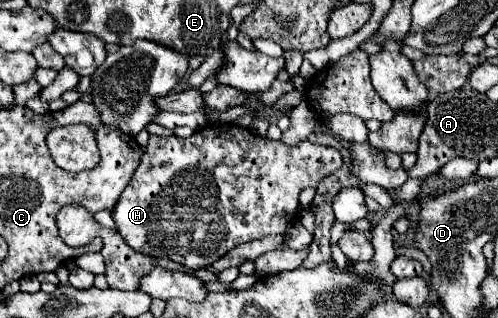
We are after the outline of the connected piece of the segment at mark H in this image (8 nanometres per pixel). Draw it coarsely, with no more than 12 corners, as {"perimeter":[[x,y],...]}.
{"perimeter":[[233,123],[149,135],[113,209],[139,253],[207,267],[283,235],[333,147]]}

